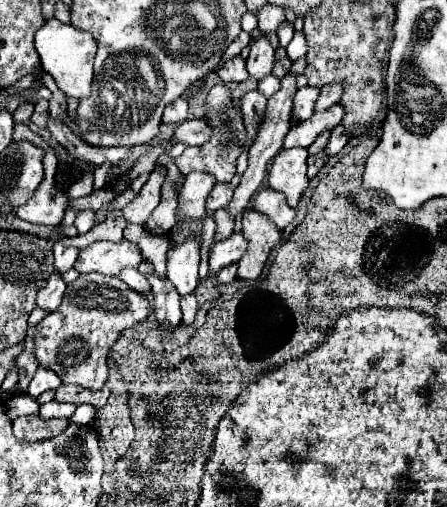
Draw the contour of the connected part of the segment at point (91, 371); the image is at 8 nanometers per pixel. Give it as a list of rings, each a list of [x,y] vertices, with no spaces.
[[[80,274],[68,284],[58,310],[48,314],[36,328],[34,354],[40,366],[54,370],[64,384],[98,390],[108,378],[108,354],[122,330],[146,320],[152,314],[148,296],[136,294],[120,278],[102,274]]]

